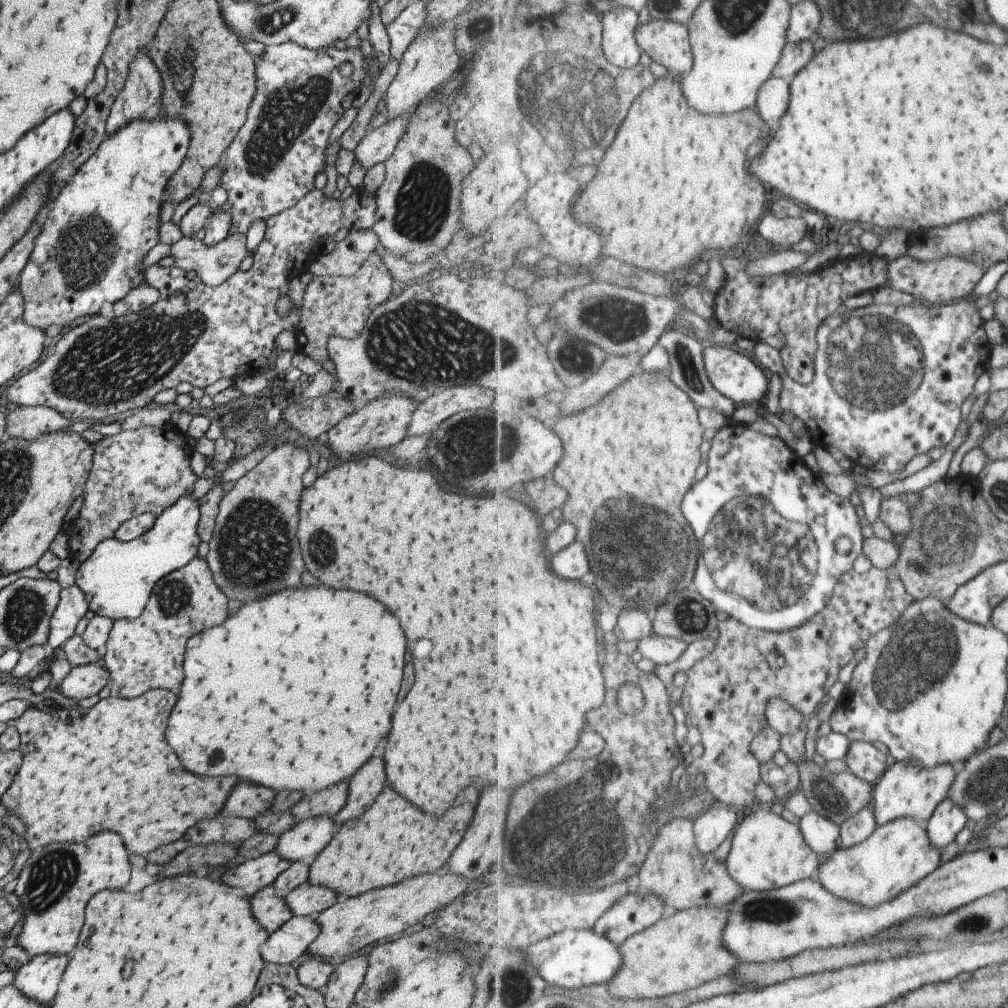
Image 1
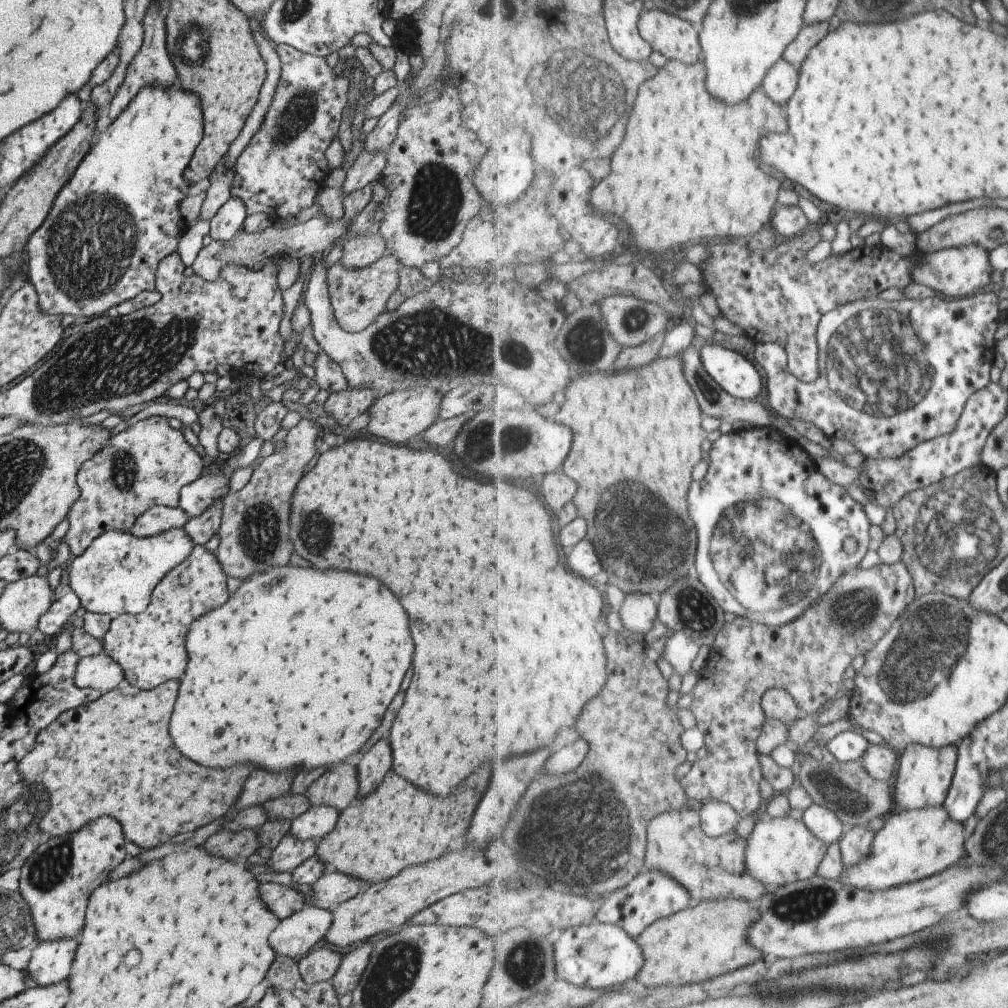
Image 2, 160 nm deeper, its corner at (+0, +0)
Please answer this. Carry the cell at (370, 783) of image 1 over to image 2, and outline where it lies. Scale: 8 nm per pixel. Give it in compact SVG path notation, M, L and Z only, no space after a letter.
M379 740L375 742L359 760L357 764L357 782L359 782L359 794L365 796L373 790L373 784L377 786L381 776L389 770L389 742Z

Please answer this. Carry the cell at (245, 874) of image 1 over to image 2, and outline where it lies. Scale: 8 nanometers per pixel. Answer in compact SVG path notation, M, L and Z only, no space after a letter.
M285 834L273 848L265 866L276 873L293 871L301 862L314 856L317 842L314 840L297 840L291 834Z

